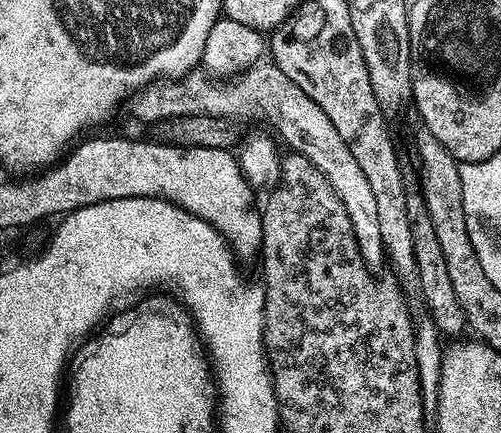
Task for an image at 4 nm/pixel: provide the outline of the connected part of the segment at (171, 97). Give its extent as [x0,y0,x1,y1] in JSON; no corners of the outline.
[128,60,386,272]

